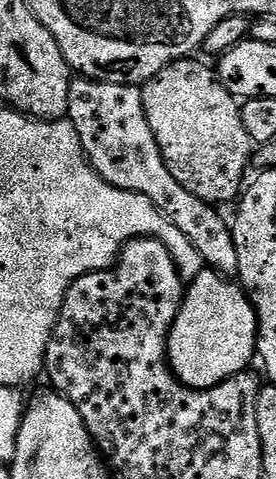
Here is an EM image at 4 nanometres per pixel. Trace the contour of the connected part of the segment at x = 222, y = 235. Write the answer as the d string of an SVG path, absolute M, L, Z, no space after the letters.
M71 79L68 118L80 138L87 160L104 182L120 190L144 194L144 198L151 200L162 215L173 222L176 230L200 250L200 258L207 269L223 278L237 277L240 257L236 254L233 227L218 213L221 211L215 205L196 198L196 194L188 194L188 190L172 178L166 159L160 154L156 134L152 134L152 126L148 126L141 87L109 84L103 80Z

